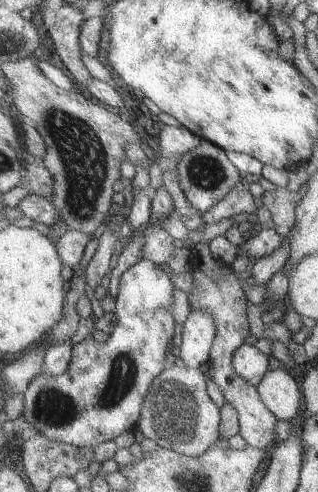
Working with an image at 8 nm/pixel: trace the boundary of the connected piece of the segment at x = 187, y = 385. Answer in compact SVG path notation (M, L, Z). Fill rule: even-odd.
M167 368L155 378L149 388L149 396L143 404L143 416L137 422L145 438L157 442L159 448L175 450L189 458L201 458L221 442L223 410L213 402L207 392L207 380L203 368Z

